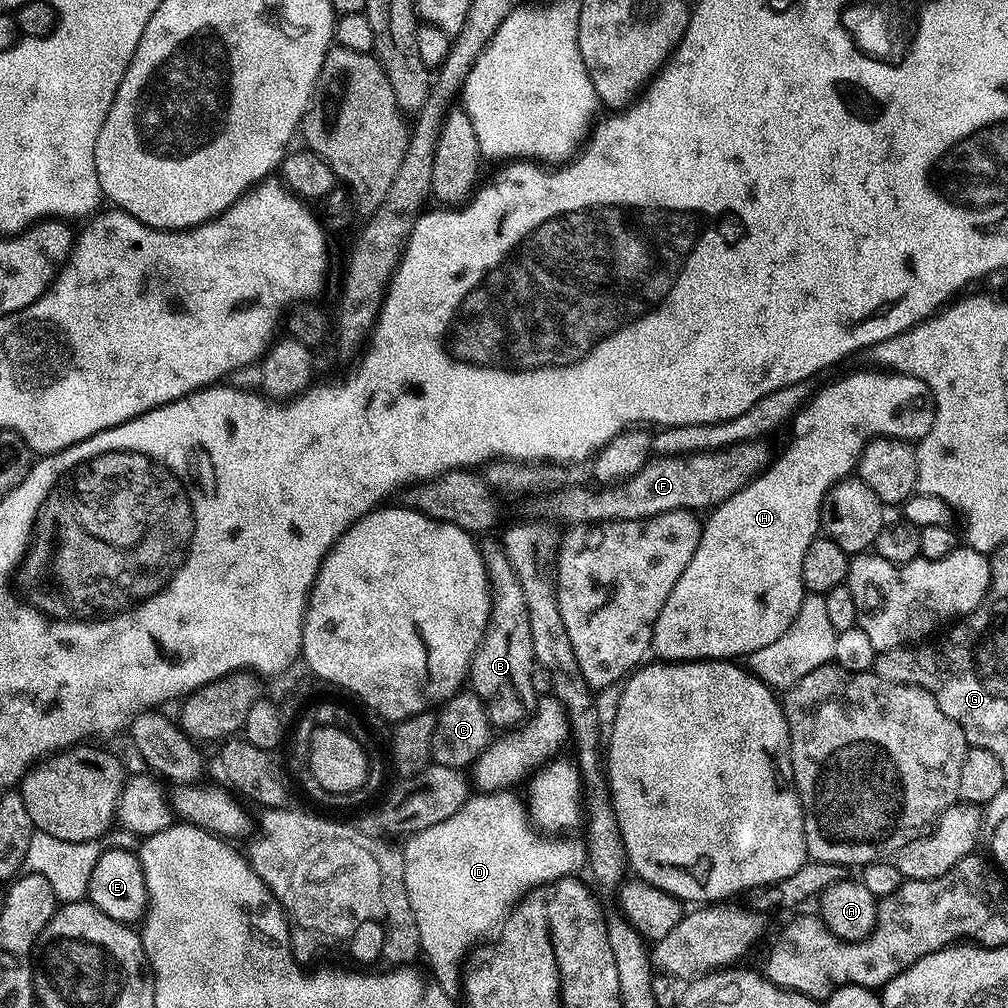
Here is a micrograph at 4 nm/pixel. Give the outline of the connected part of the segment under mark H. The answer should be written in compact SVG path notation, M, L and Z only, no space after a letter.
M876 370L880 372L852 372L825 388L820 388L811 393L810 399L803 405L798 418L791 421L790 426L797 432L797 436L784 448L784 453L776 461L769 463L767 467L756 473L749 484L742 490L738 490L730 498L707 513L708 521L703 521L700 530L700 545L694 550L694 558L690 558L686 570L682 570L682 578L674 582L674 590L670 590L670 598L666 598L666 606L662 606L662 614L658 614L658 622L654 622L654 634L652 635L653 653L657 652L659 659L664 662L683 662L686 660L730 660L747 658L754 650L762 650L762 646L770 646L770 642L782 638L786 630L798 618L798 610L802 606L806 589L802 582L802 558L806 558L806 550L810 542L818 539L820 527L820 511L824 496L838 481L851 477L857 471L858 461L864 445L878 436L889 436L891 440L906 440L909 442L920 441L928 431L932 429L932 413L934 401L932 393L916 376L905 376L895 370Z

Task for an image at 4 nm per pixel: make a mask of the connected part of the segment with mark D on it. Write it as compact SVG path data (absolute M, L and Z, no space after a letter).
M499 790L469 795L467 802L458 810L458 814L450 814L450 818L446 818L446 822L434 822L434 826L426 826L426 830L411 833L411 835L405 839L408 841L402 844L406 894L410 898L410 910L414 914L414 922L418 922L420 951L423 959L428 959L429 969L427 968L427 971L430 973L431 979L436 980L438 986L442 986L442 990L446 990L446 994L450 994L453 998L461 995L462 977L470 953L481 942L487 941L484 939L486 939L492 931L493 935L493 933L503 925L504 921L512 915L514 909L525 897L535 892L536 889L543 888L546 884L555 883L556 880L566 880L575 877L577 874L580 874L583 868L585 871L586 865L588 864L588 853L583 843L578 844L576 841L572 840L574 838L545 838L539 831L534 830L533 825L530 823L529 813L526 811L526 804L523 804L523 802L515 796L514 792L515 791L512 790Z

